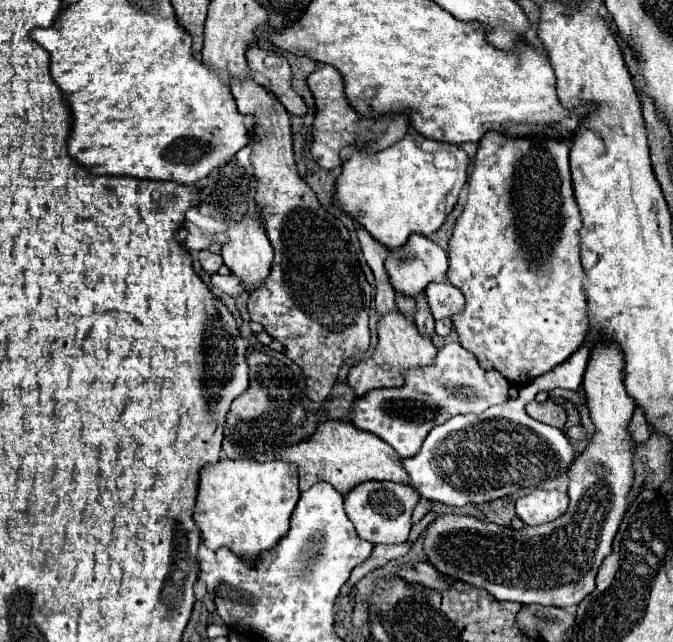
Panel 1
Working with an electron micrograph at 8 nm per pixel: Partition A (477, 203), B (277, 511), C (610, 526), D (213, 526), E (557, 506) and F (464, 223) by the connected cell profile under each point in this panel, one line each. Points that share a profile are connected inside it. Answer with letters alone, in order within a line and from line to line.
A F
B D
C
E

